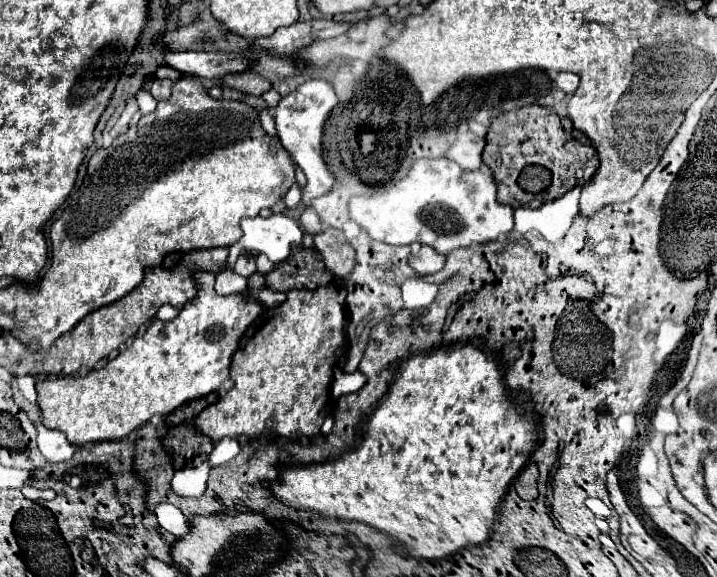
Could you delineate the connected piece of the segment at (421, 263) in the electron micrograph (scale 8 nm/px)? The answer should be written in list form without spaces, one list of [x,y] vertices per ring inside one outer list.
[[[421,247],[417,255],[409,257],[409,267],[419,275],[437,273],[445,263],[445,255],[439,255],[433,247]]]

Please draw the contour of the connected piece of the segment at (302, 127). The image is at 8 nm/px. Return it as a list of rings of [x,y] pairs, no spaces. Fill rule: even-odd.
[[[309,79],[303,85],[299,85],[293,93],[285,95],[275,109],[275,125],[277,125],[279,139],[307,177],[307,185],[305,185],[305,191],[303,191],[303,203],[305,205],[309,205],[311,193],[327,193],[333,187],[333,181],[335,181],[333,173],[329,171],[329,167],[323,159],[321,137],[323,137],[323,125],[325,125],[329,113],[333,111],[333,107],[337,103],[339,101],[337,101],[335,89],[327,81]]]

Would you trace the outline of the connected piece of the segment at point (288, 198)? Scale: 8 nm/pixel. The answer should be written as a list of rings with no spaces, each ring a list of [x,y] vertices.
[[[295,183],[293,187],[289,187],[289,191],[287,191],[287,195],[283,197],[283,201],[287,203],[289,209],[295,209],[295,207],[299,205],[299,201],[301,201],[301,189],[299,189],[297,183]]]

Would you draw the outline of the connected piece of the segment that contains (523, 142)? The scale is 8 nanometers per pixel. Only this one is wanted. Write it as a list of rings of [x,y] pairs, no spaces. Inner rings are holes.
[[[523,105],[513,111],[501,113],[491,121],[487,131],[487,145],[483,151],[483,163],[493,171],[493,179],[497,183],[497,201],[517,209],[553,201],[571,187],[589,181],[591,175],[597,171],[599,157],[589,137],[585,137],[579,129],[575,133],[575,127],[569,117],[559,117],[549,107]],[[525,165],[543,165],[551,171],[553,179],[547,191],[539,195],[529,195],[519,189],[517,177]]]

